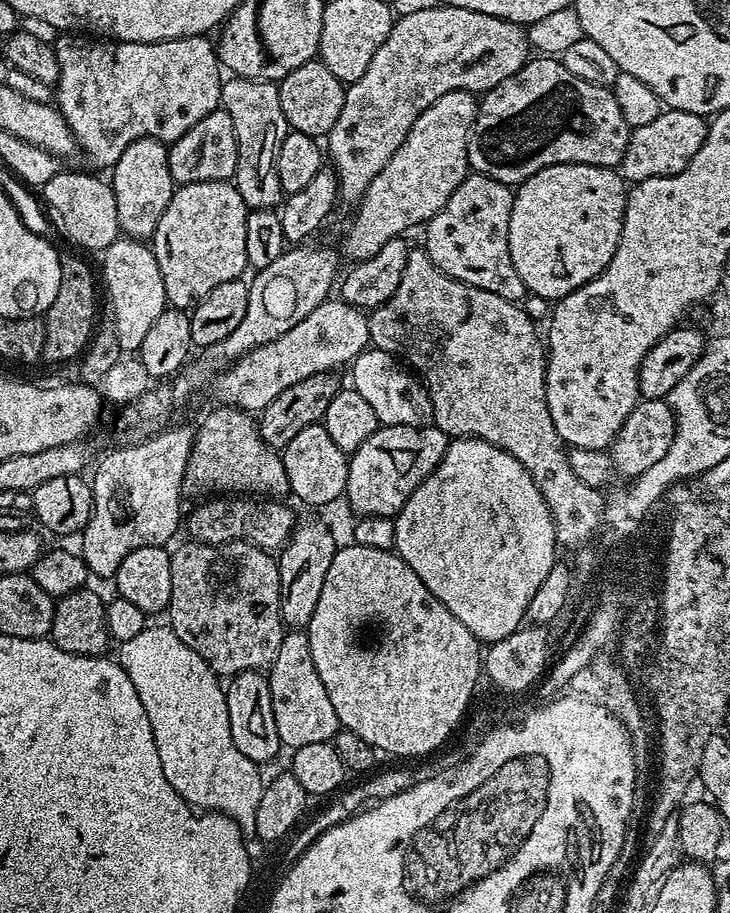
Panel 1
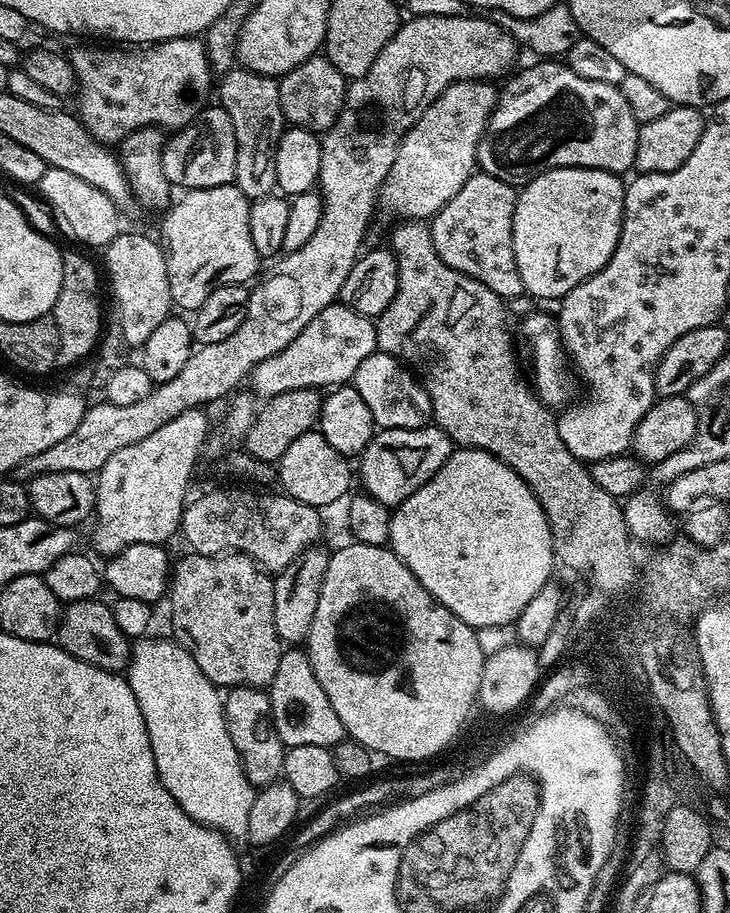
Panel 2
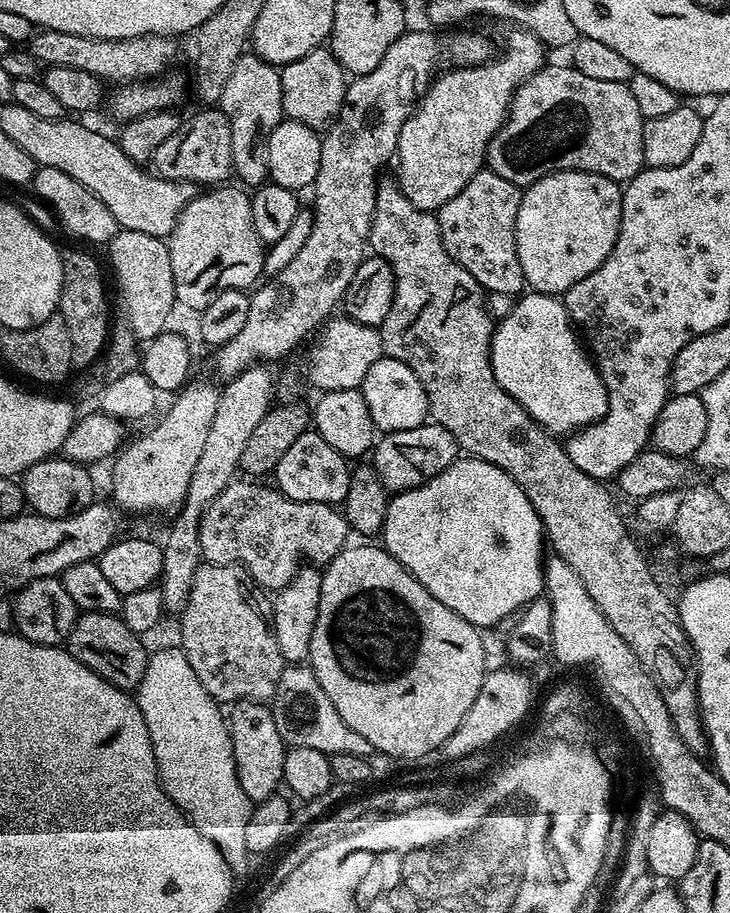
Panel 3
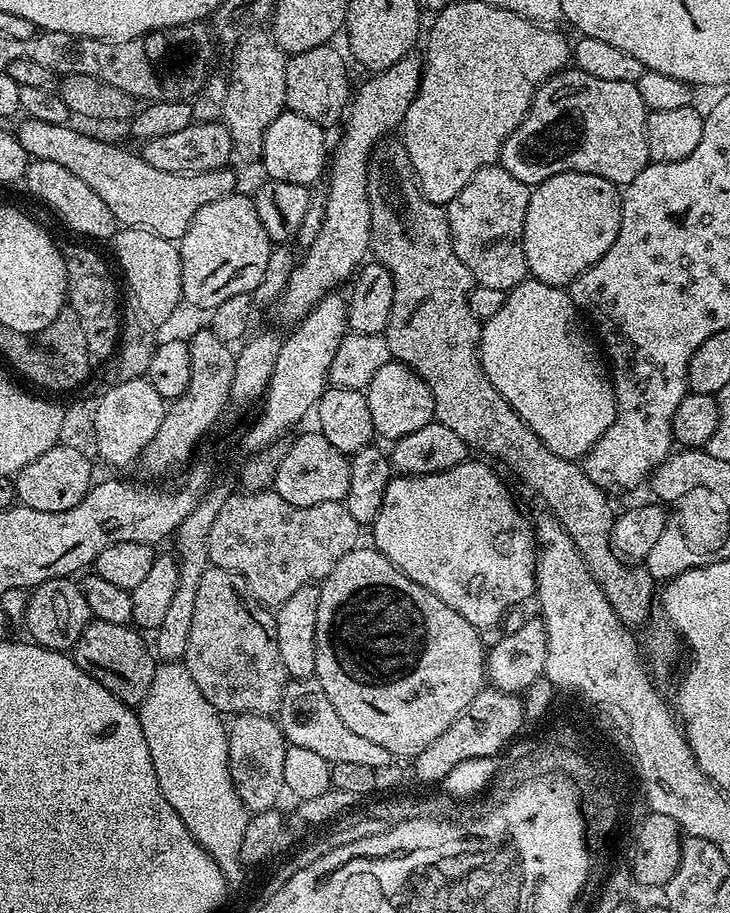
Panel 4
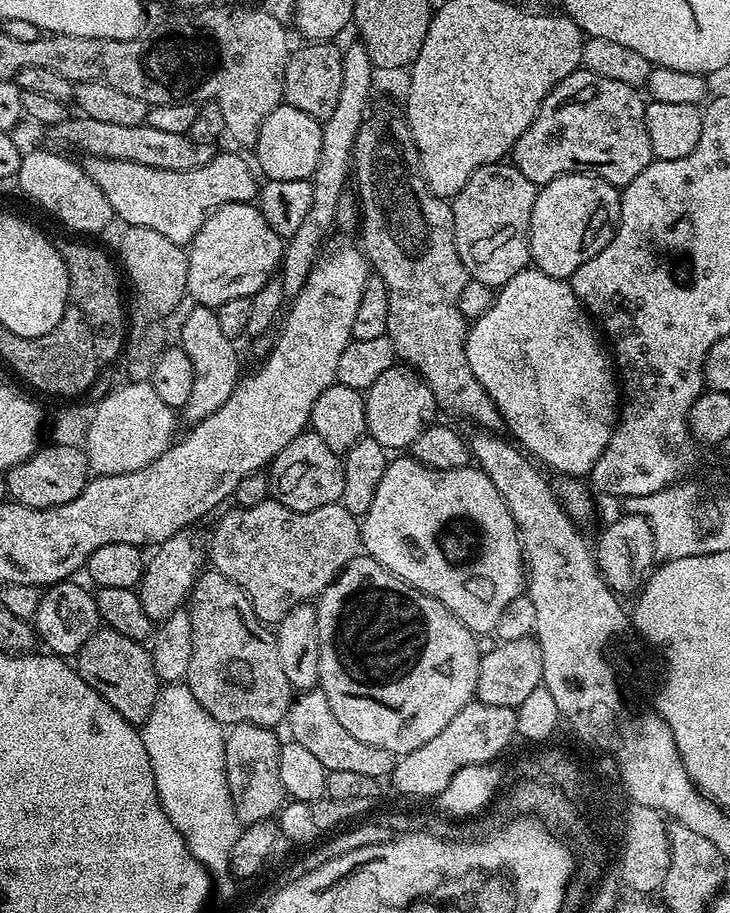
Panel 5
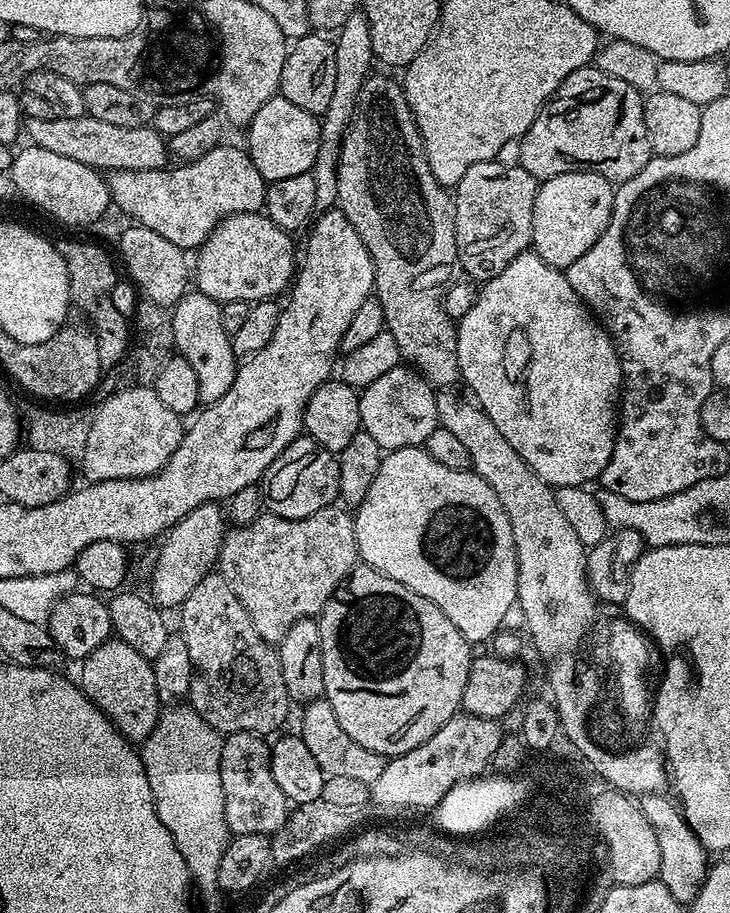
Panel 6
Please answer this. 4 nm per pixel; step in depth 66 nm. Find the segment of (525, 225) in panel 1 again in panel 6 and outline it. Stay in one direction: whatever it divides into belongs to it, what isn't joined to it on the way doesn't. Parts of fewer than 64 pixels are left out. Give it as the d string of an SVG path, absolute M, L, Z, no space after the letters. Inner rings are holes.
M567 172L566 174L558 174L554 178L543 181L537 187L536 197L534 198L534 214L532 215L532 248L542 258L542 262L546 262L555 268L566 270L574 262L578 262L578 258L582 258L582 254L586 254L586 250L590 250L590 246L594 246L594 242L598 242L598 238L602 238L602 234L608 228L608 223L612 217L612 207L614 206L614 191L613 181L602 178L602 174L597 172Z

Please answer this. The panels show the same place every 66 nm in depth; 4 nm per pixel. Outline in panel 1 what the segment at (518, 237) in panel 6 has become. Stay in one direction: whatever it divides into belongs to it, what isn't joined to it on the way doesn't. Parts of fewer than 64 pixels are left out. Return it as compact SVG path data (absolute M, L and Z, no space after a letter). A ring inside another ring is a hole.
M468 175L458 190L450 194L446 206L428 221L423 229L422 248L434 266L450 274L450 278L478 286L482 290L490 290L490 294L498 294L498 298L520 302L526 295L526 289L522 278L518 278L518 270L514 270L508 245L513 195L509 185L494 178Z

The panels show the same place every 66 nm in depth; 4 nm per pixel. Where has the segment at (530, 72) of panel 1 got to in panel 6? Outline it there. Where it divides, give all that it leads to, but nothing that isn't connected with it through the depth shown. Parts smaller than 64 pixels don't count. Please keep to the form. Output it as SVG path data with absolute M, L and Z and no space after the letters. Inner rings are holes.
M595 66L574 70L574 74L564 79L551 100L540 109L518 147L520 167L525 168L537 182L567 172L597 172L607 180L623 182L638 175L642 166L646 166L646 162L654 155L650 138L646 138L644 96L634 90L634 86L621 82L619 78L610 78L610 74Z

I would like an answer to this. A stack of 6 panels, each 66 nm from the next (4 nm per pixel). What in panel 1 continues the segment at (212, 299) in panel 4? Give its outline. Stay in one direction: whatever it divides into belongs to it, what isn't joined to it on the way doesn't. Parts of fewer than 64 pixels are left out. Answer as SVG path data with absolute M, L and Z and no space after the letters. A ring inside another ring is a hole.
M227 180L181 184L173 191L170 206L166 206L166 214L158 218L156 232L150 237L150 247L158 262L158 270L162 270L162 286L166 286L166 298L171 307L191 310L201 298L210 294L210 290L214 290L214 286L239 280L245 275L248 268L246 218L249 211L235 183Z

